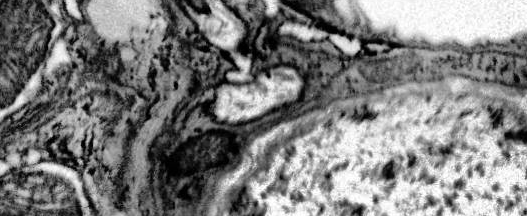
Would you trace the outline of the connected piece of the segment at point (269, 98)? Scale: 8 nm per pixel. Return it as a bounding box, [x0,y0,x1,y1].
[209,64,307,124]

